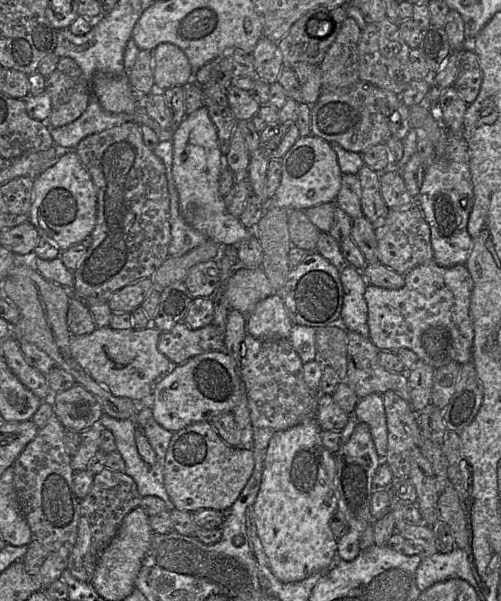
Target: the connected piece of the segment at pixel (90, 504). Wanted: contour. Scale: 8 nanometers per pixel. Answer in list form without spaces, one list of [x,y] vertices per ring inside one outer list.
[[[105,467],[94,475],[88,494],[79,501],[77,539],[67,560],[67,569],[76,579],[91,583],[102,552],[117,534],[124,517],[139,506],[141,497],[135,481],[125,472]]]

